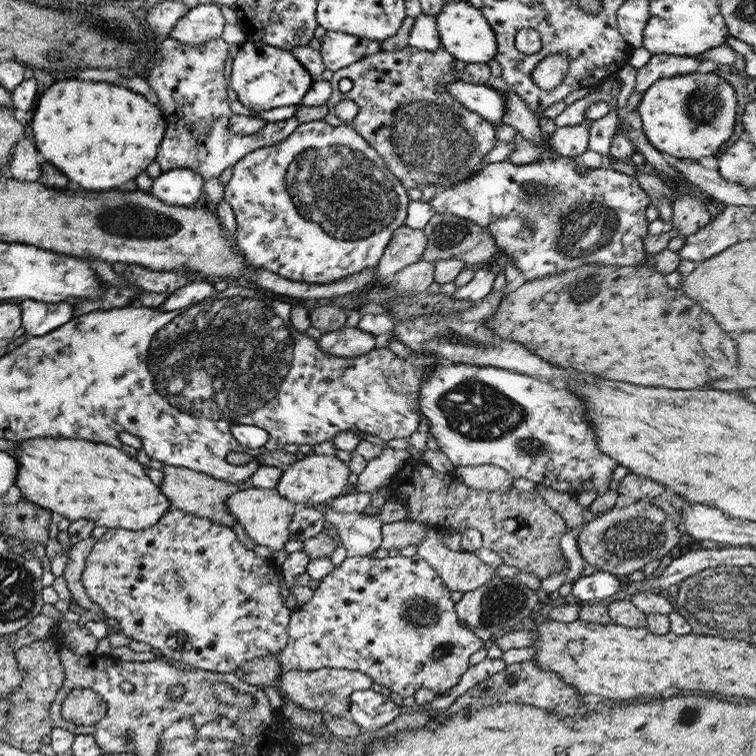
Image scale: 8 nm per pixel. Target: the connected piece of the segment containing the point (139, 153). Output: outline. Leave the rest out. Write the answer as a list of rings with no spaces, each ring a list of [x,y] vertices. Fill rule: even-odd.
[[[57,80],[38,95],[30,127],[33,133],[31,140],[37,152],[45,156],[49,164],[63,170],[71,182],[77,182],[85,190],[109,190],[133,180],[145,170],[145,166],[155,158],[155,150],[164,135],[166,122],[155,102],[127,87],[119,84],[111,86],[107,82]]]

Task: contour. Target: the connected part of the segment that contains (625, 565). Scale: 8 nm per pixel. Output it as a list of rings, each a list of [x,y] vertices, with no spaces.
[[[645,498],[623,507],[613,505],[603,511],[601,516],[582,525],[577,535],[577,550],[581,558],[597,571],[629,575],[669,553],[678,544],[680,535],[672,519]]]

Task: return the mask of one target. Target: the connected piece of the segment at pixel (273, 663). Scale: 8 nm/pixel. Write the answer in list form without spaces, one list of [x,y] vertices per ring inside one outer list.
[[[274,654],[255,658],[241,663],[232,672],[241,682],[262,688],[264,685],[276,685],[280,673],[280,662]]]

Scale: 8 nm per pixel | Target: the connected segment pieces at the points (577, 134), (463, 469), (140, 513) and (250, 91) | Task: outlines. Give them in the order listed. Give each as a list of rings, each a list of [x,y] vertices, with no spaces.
[[[583,119],[581,124],[577,126],[565,126],[557,127],[553,133],[551,133],[548,146],[558,154],[558,156],[566,156],[572,158],[579,158],[580,154],[583,154],[587,150],[588,126],[591,124],[591,120]]]
[[[480,464],[477,466],[456,466],[454,472],[465,486],[486,490],[486,491],[506,491],[513,487],[510,474],[494,464]]]
[[[33,438],[17,442],[14,484],[25,500],[65,519],[89,520],[95,526],[138,531],[155,524],[171,506],[158,486],[145,475],[146,467],[123,450],[85,440]]]
[[[248,40],[233,49],[229,86],[238,98],[236,102],[251,111],[282,106],[290,106],[294,110],[312,82],[311,75],[289,51]]]

